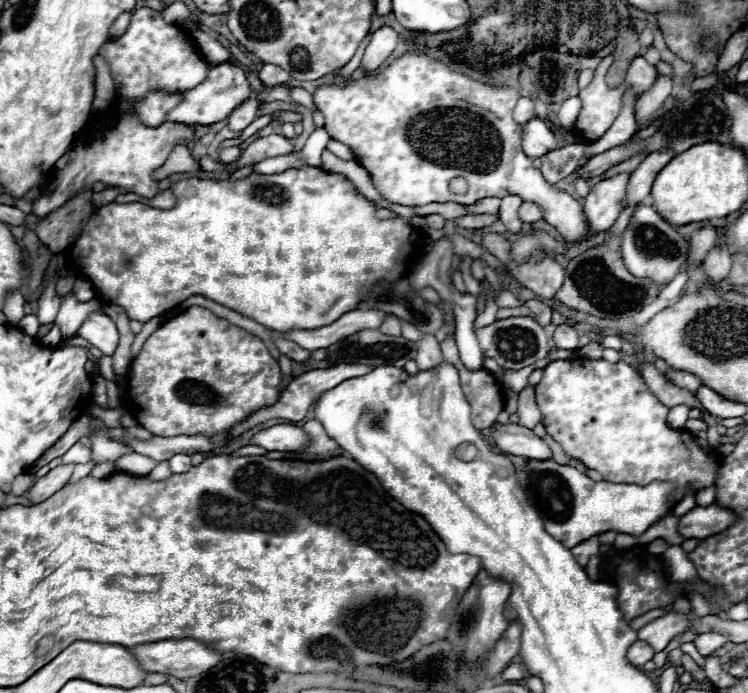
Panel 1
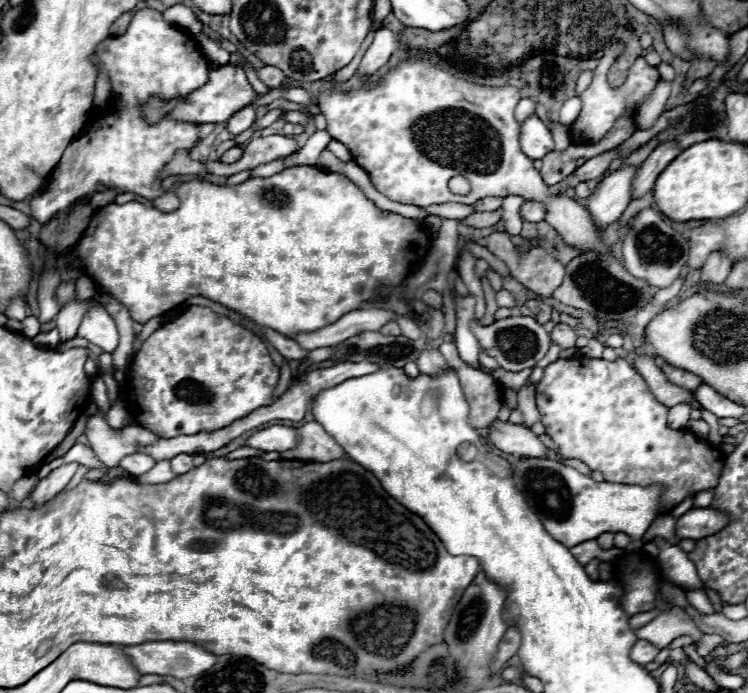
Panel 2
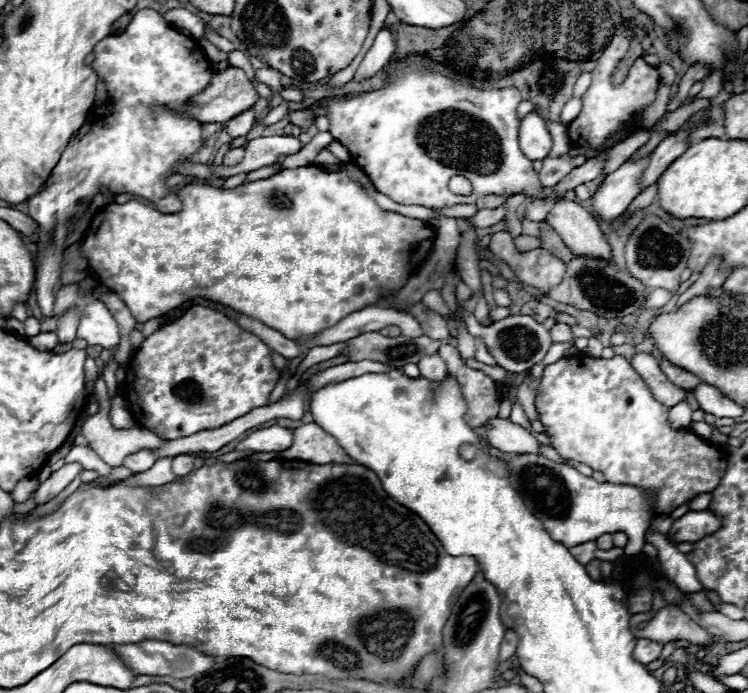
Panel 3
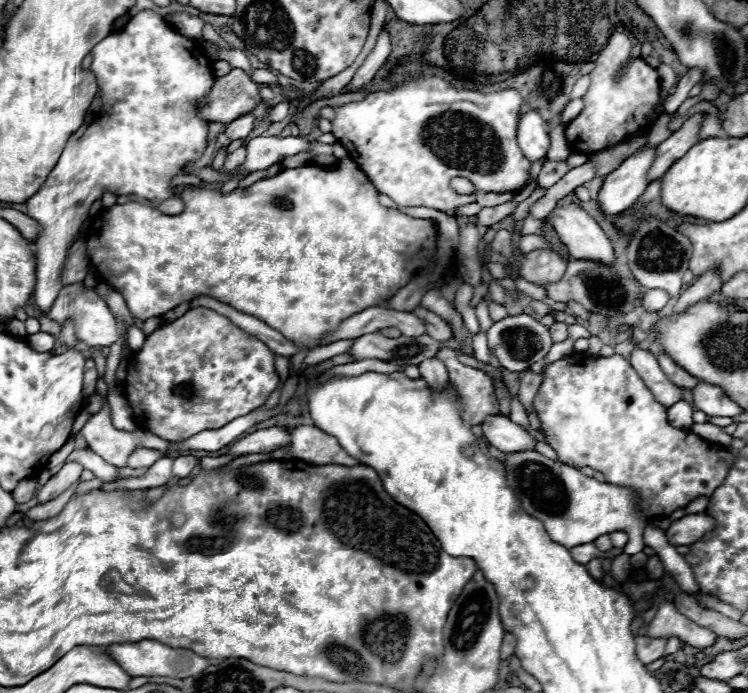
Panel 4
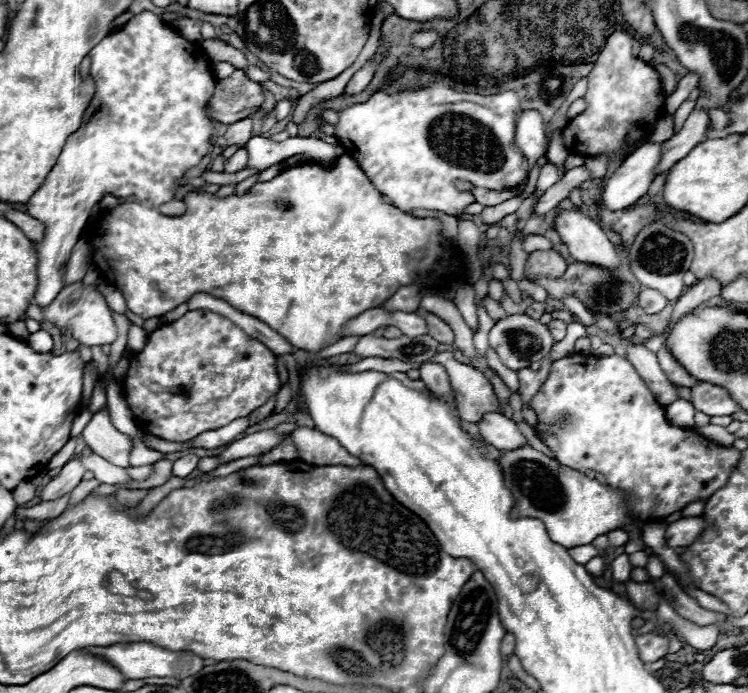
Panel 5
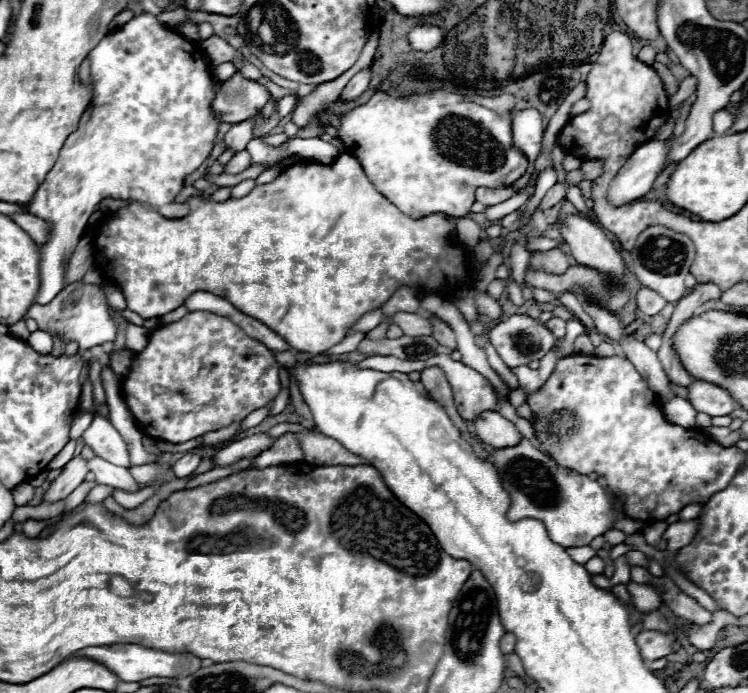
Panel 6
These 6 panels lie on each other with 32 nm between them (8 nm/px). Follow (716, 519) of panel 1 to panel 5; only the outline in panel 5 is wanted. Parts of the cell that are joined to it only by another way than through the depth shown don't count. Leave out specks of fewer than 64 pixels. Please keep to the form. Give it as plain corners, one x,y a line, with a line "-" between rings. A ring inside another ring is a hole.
680,518
678,522
672,522
666,530
666,546
668,548
680,548
688,546
688,542
694,542
700,536
700,530
704,530
704,518

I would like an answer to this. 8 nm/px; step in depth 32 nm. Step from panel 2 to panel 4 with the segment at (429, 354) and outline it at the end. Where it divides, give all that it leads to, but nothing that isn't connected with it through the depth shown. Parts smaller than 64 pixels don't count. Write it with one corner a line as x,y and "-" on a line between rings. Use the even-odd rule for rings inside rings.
428,358
428,360
422,360
418,364
420,368
420,374
422,378
428,382
428,386
436,392
442,392
448,388
448,372
446,372
446,366
436,360
436,358

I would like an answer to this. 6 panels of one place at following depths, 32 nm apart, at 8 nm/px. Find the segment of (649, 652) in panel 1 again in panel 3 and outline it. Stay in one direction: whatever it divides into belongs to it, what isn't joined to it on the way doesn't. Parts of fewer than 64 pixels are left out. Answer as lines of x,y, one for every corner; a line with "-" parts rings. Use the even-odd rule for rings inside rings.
638,638
636,648
634,648
634,658
642,664
650,664
660,656
662,648
664,648
664,644
660,644
660,642
654,642
648,638

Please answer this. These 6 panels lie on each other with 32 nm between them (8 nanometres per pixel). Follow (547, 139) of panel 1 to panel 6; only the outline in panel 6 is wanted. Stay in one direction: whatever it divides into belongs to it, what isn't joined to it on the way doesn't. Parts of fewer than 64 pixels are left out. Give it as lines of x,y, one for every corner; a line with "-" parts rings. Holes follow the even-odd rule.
536,108
512,112
512,144
522,150
530,162
534,162
542,150
544,124

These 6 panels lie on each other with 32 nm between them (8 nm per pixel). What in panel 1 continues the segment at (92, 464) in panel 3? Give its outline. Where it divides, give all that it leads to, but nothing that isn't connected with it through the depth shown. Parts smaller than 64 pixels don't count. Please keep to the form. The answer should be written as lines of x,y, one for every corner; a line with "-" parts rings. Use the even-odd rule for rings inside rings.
76,442
76,446
72,446
62,456
62,464
68,464
68,462
72,462
72,464
88,464
88,462
92,462
92,450
86,448
84,444

